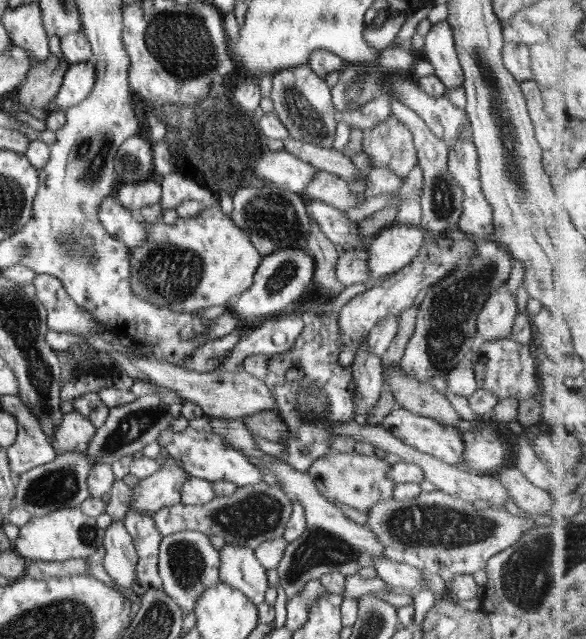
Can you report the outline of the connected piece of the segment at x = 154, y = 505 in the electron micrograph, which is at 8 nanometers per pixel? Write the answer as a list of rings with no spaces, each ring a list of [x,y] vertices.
[[[170,456],[162,465],[162,471],[138,481],[132,488],[132,498],[128,509],[144,512],[144,515],[155,519],[156,512],[162,507],[180,503],[180,490],[186,479],[186,471],[176,457]]]

